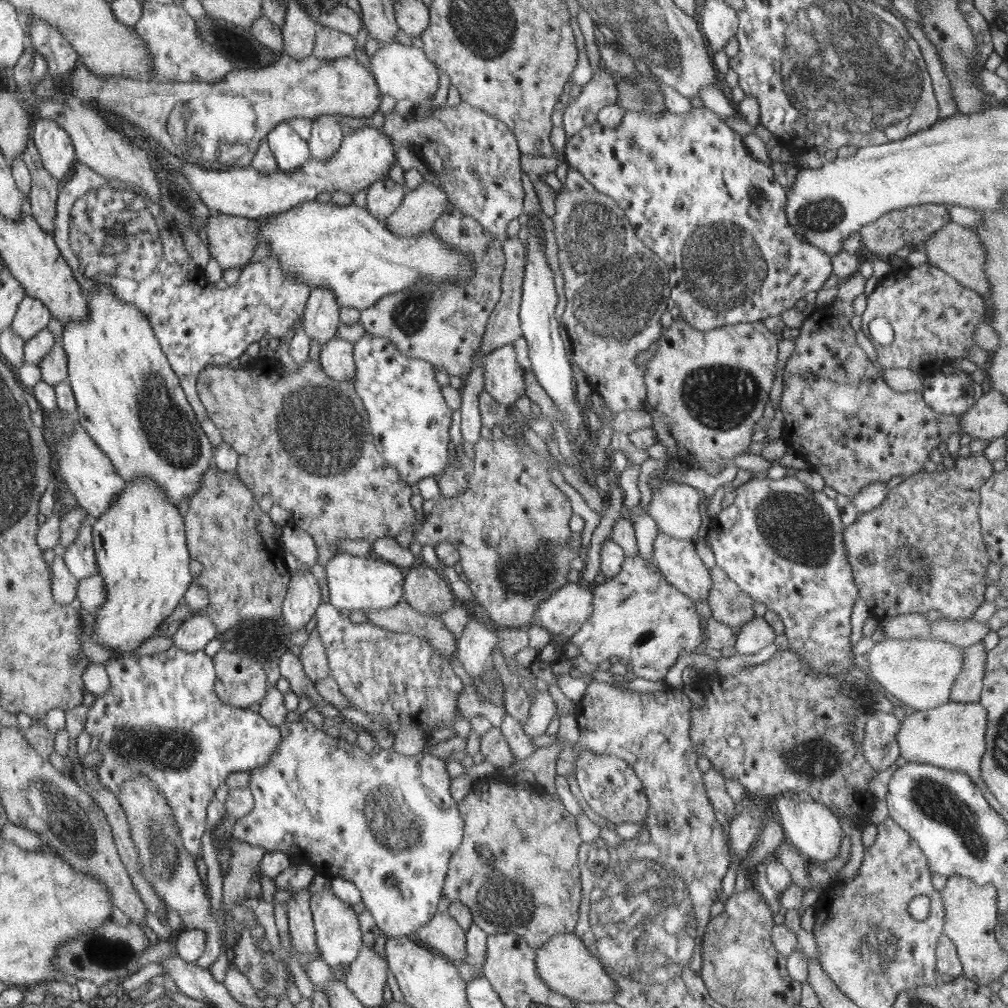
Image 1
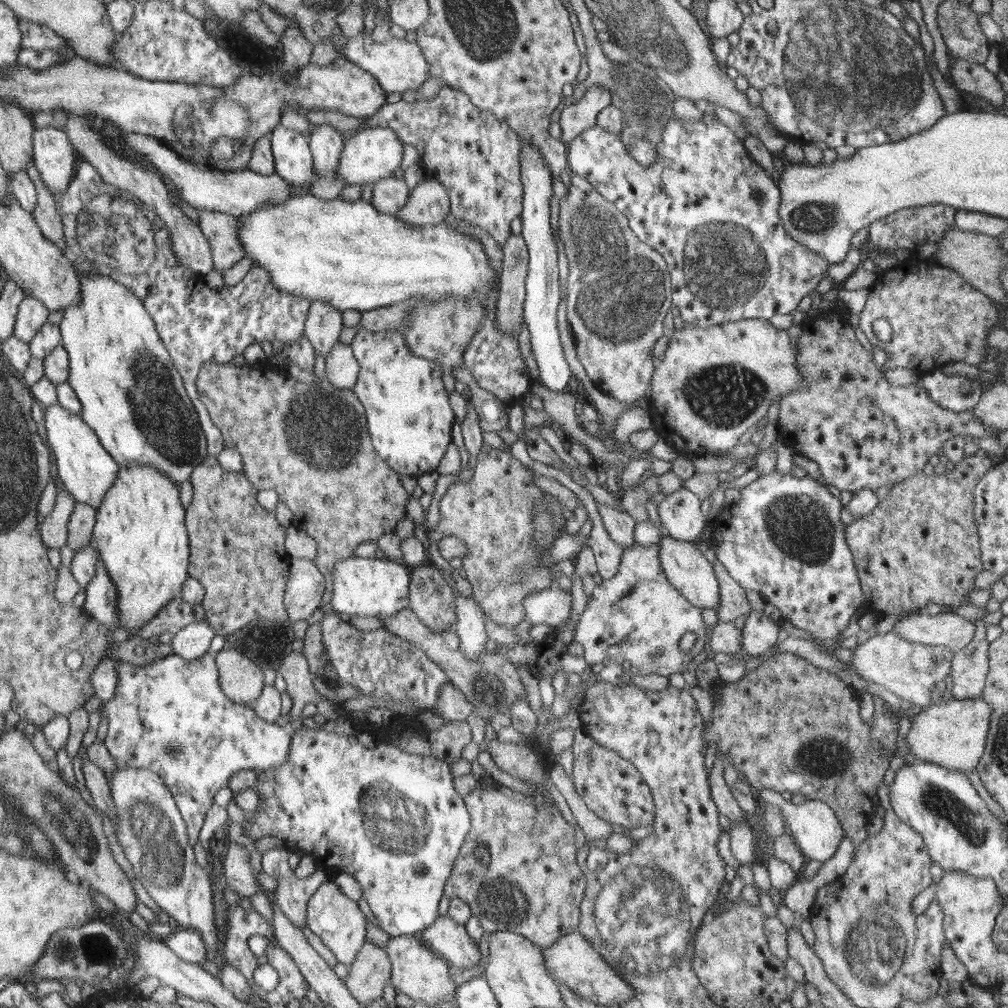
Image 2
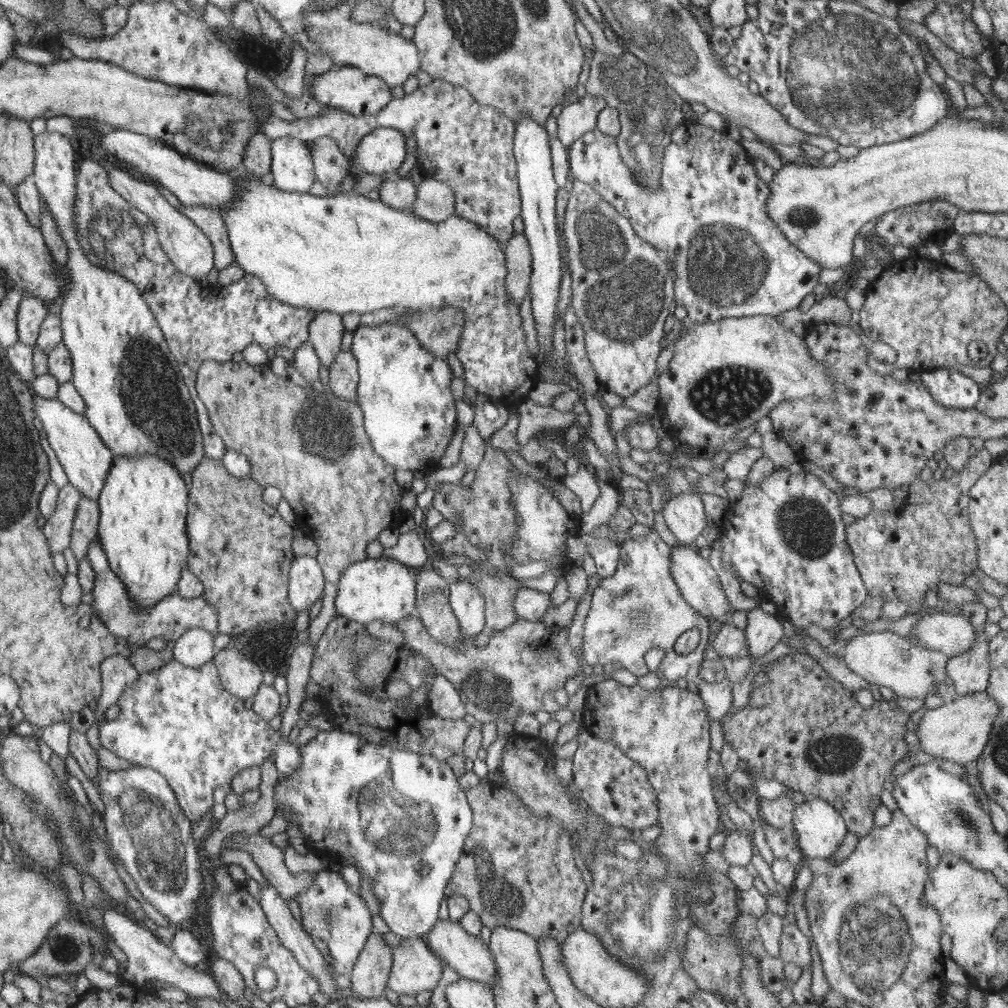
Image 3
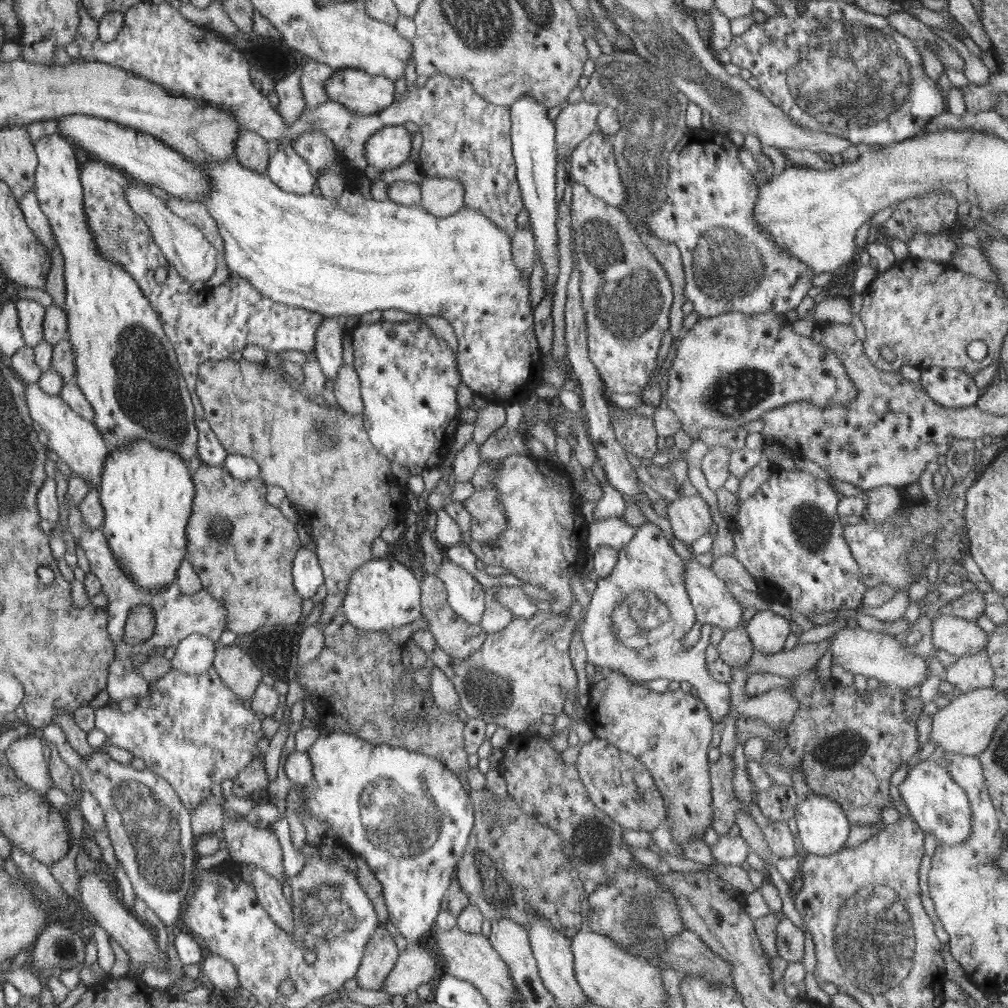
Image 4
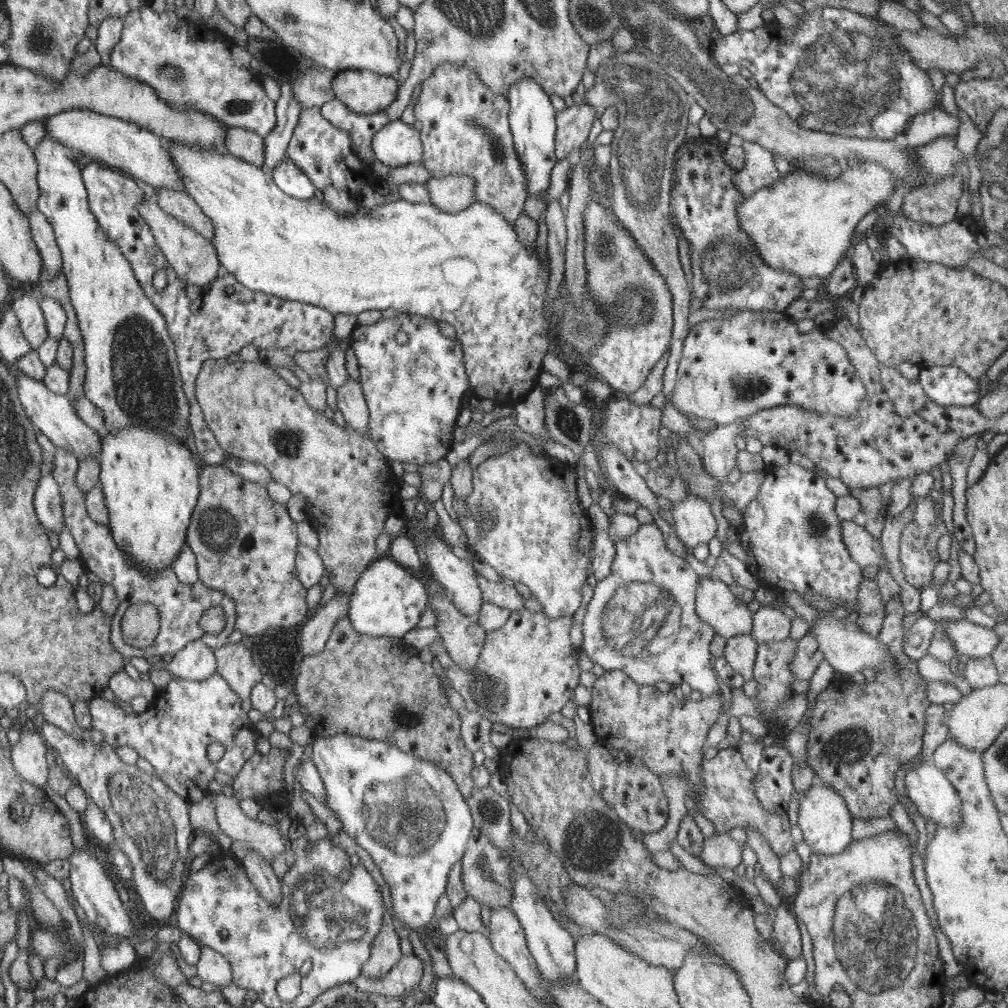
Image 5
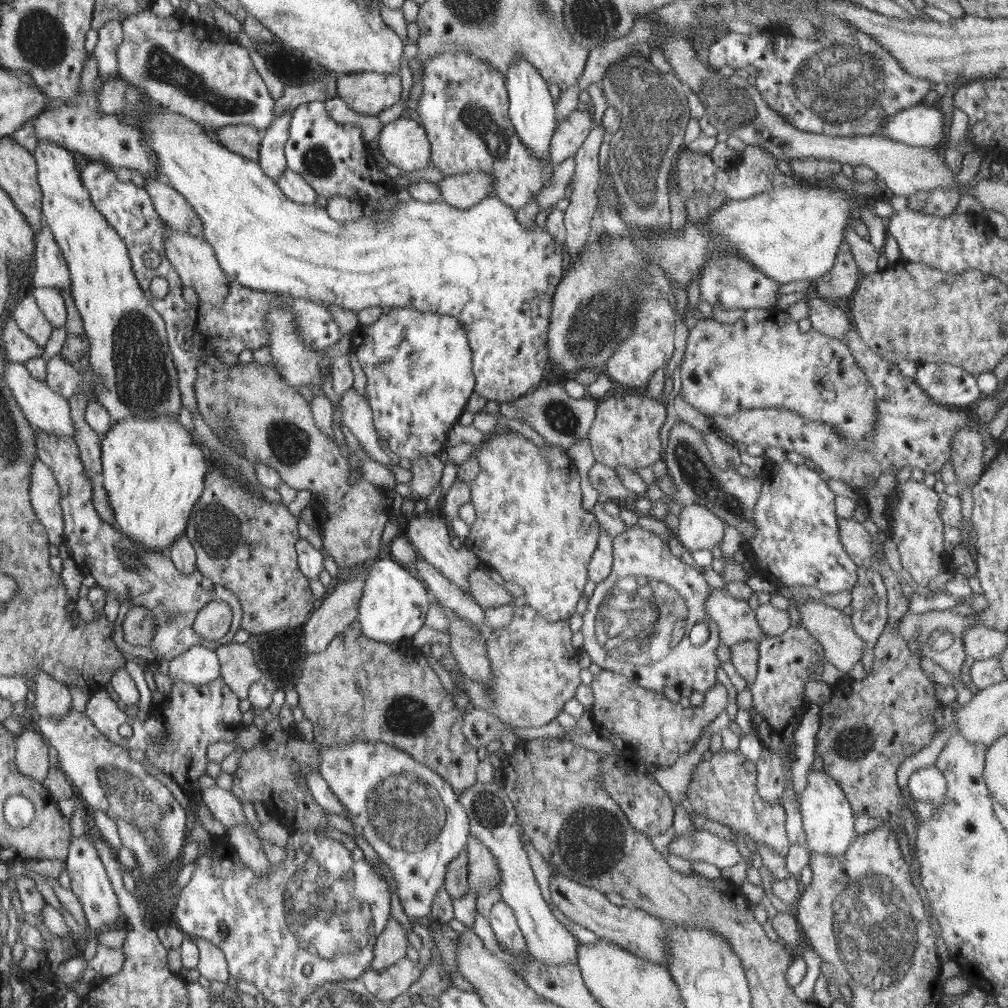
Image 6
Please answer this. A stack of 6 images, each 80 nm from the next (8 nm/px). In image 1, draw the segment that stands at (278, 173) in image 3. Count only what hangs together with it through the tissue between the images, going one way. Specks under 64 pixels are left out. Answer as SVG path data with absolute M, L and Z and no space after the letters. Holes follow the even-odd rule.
M287 121L277 124L265 138L273 155L277 159L279 170L282 172L293 172L304 163L309 162L308 145Z

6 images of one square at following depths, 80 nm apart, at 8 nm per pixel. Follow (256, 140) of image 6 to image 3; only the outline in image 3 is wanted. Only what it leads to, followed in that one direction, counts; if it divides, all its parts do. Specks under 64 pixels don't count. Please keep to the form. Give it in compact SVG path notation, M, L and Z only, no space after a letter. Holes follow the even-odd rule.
M261 132L250 138L244 156L243 170L258 178L268 178L272 166L272 140Z

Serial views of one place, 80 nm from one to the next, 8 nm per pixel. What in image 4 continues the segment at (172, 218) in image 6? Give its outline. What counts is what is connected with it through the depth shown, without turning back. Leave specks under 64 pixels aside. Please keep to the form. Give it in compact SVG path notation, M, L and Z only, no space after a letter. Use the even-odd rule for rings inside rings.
M169 195L166 203L172 212L197 225L205 233L210 244L217 248L217 253L224 257L224 237L221 236L217 221L213 219L213 216L210 216L209 209L204 203L189 201L174 195Z

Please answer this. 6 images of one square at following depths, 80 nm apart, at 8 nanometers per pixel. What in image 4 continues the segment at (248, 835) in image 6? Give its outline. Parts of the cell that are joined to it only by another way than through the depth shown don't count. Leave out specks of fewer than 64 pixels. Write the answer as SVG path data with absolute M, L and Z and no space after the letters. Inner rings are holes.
M248 864L248 868L251 871L252 886L256 889L261 905L269 912L278 926L291 935L296 926L294 924L296 913L282 893L284 892L283 885L258 866Z

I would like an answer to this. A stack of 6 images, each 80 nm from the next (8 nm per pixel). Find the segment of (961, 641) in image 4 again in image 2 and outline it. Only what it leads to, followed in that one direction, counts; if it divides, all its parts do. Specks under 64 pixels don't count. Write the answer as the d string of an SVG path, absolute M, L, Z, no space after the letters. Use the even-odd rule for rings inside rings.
M922 608L917 614L900 619L893 630L907 641L946 647L956 653L970 644L976 625L952 612L932 616Z

